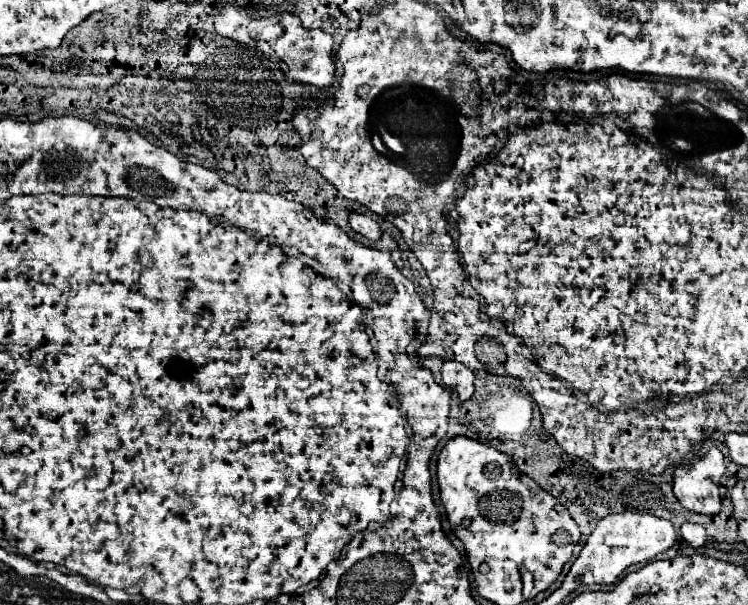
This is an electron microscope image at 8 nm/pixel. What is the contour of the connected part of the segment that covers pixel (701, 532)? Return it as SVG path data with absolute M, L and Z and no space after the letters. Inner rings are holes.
M684 523L680 527L680 535L686 543L690 543L692 547L702 547L706 543L706 529L702 525L694 525L694 523Z

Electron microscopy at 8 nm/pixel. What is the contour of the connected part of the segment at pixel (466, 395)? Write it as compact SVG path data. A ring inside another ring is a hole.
M444 361L442 369L442 381L448 389L454 389L460 397L460 401L468 401L474 393L474 375L468 367L464 367L458 361Z

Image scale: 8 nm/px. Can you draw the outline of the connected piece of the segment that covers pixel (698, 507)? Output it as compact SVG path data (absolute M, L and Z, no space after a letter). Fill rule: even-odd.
M712 447L706 457L690 467L674 471L674 495L690 511L702 515L720 513L720 477L726 471L726 461L720 449Z

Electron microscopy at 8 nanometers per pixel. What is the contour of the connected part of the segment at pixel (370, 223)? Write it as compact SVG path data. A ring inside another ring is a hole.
M352 213L350 215L350 227L360 233L362 237L366 237L368 241L378 241L382 231L378 227L378 223L366 215L360 215L360 213Z

